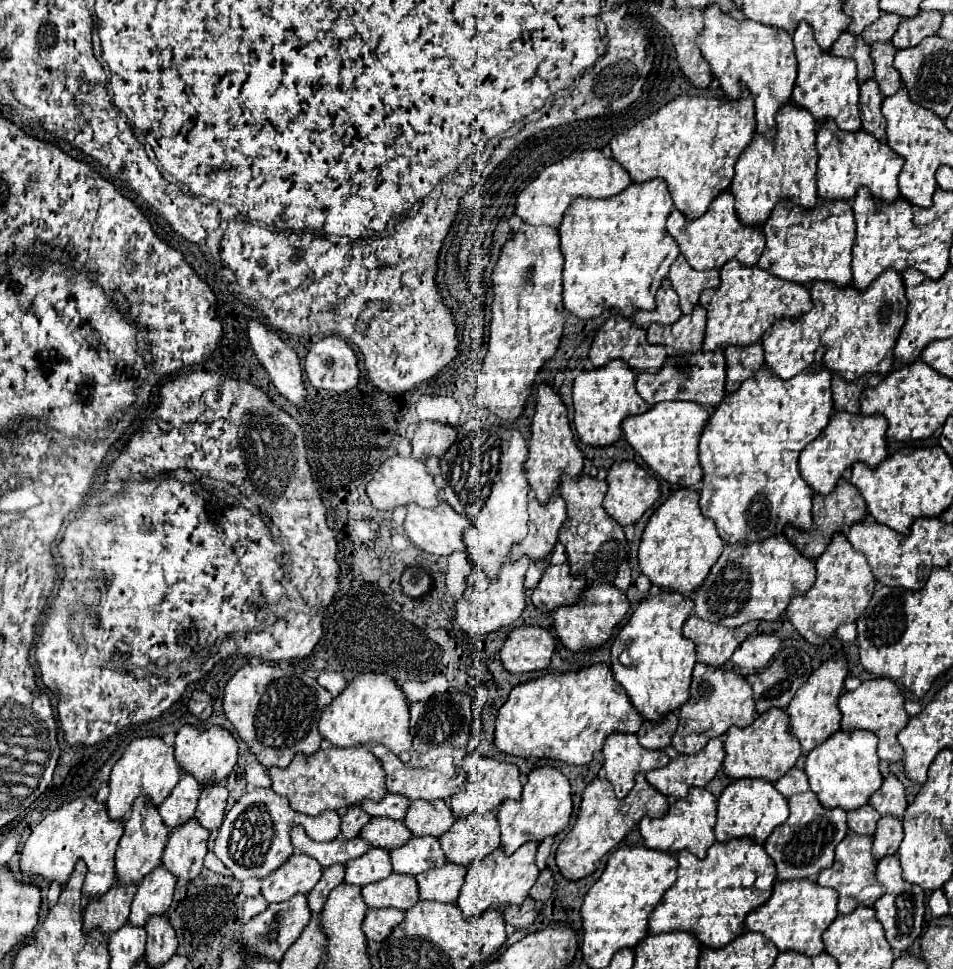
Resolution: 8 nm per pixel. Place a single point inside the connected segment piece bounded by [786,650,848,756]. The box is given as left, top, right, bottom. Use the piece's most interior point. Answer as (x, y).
(814, 715)

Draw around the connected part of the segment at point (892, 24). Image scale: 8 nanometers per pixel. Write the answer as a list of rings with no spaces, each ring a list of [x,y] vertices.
[[[882,12],[880,18],[878,18],[876,22],[872,22],[872,24],[862,32],[862,36],[864,36],[864,40],[866,40],[868,44],[872,44],[872,42],[876,42],[876,40],[880,40],[880,42],[890,42],[892,36],[894,36],[894,32],[896,32],[896,28],[898,28],[898,24],[900,24],[900,16],[892,16],[892,14],[888,14],[888,12]]]

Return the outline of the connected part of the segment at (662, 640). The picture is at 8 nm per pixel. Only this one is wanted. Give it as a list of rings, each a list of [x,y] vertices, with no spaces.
[[[658,590],[658,594],[648,594],[642,602],[638,602],[638,606],[630,614],[628,622],[624,626],[620,626],[620,630],[614,638],[614,644],[610,650],[612,652],[610,666],[612,666],[614,678],[626,688],[634,708],[652,722],[656,722],[662,714],[680,708],[690,698],[688,686],[692,680],[692,668],[696,664],[696,652],[694,652],[694,642],[682,636],[682,624],[690,616],[692,606],[694,606],[694,602],[686,596],[680,596],[678,592]]]

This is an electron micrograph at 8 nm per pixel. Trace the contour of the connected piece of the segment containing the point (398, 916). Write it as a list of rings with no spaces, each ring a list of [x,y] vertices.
[[[370,908],[366,918],[364,918],[364,934],[368,940],[376,940],[382,942],[394,926],[398,926],[404,920],[404,912],[400,912],[398,908]]]

